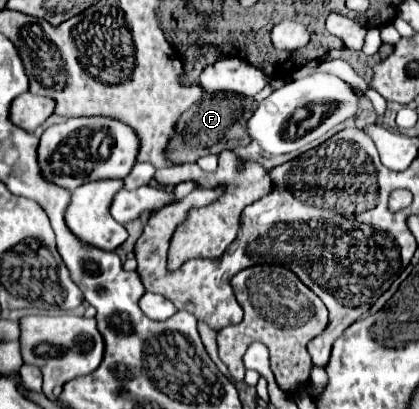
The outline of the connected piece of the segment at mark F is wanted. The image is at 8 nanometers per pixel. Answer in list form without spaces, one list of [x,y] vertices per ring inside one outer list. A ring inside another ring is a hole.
[[[207,93],[181,115],[179,129],[171,139],[171,161],[177,163],[195,163],[203,155],[219,155],[225,149],[245,147],[251,143],[247,133],[247,121],[257,109],[257,101],[253,97],[237,95],[237,93]]]

